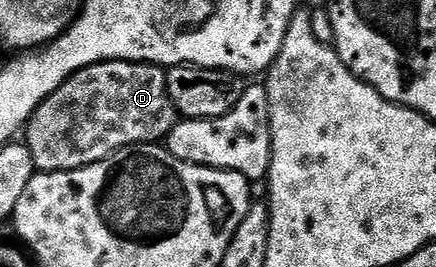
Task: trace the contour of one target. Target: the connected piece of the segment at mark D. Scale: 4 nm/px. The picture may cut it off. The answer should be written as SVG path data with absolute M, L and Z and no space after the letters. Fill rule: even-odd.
M101 61L95 65L84 67L80 71L76 71L76 75L72 75L68 78L52 96L48 99L44 99L44 103L40 103L40 107L30 116L30 122L26 124L24 143L28 147L28 151L32 151L32 163L37 172L59 173L60 171L79 169L85 165L103 161L108 155L112 155L121 149L126 149L129 145L149 145L151 143L161 142L170 134L172 127L178 120L180 120L180 114L168 95L166 69L163 68L163 66L148 65L145 61Z

